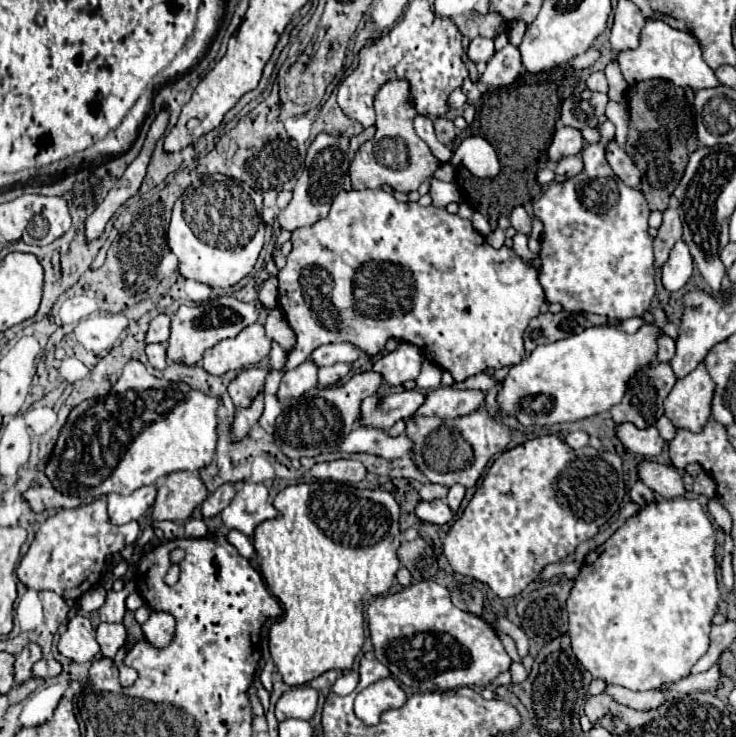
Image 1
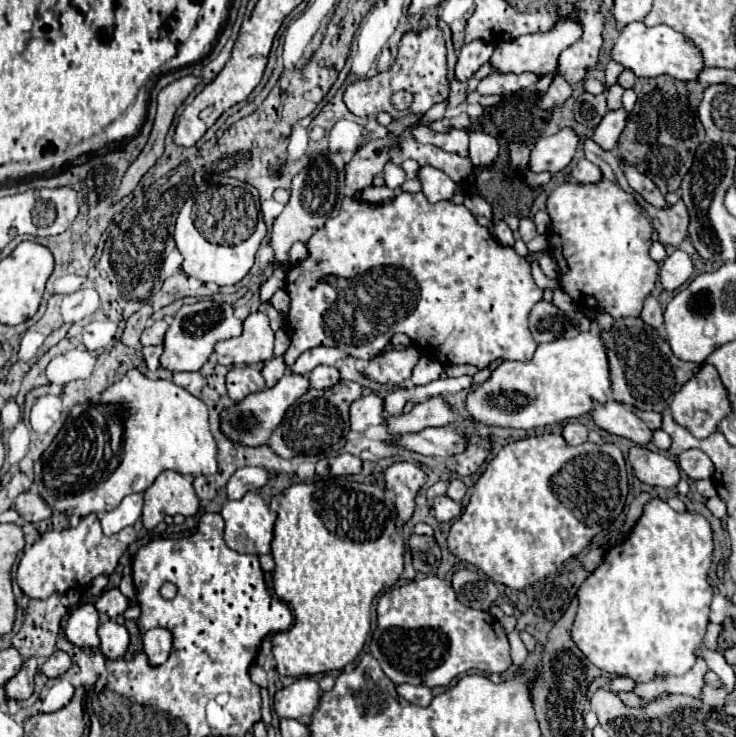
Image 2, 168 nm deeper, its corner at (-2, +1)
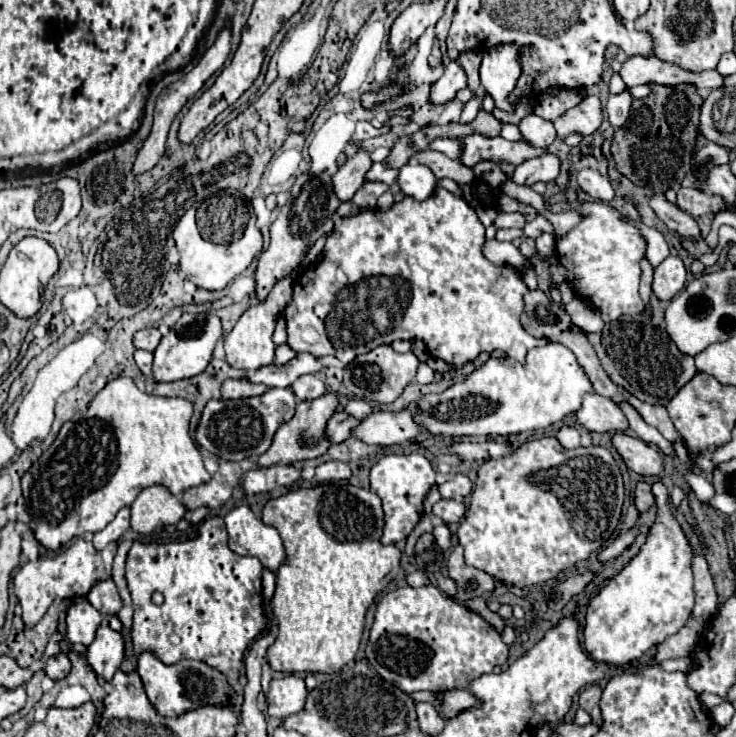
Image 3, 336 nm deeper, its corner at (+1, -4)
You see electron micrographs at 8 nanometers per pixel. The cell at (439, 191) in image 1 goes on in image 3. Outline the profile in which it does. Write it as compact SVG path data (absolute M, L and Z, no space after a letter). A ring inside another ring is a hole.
M408 162L398 172L398 186L406 196L412 196L416 200L426 200L438 184L436 176L428 166L422 166L418 162Z

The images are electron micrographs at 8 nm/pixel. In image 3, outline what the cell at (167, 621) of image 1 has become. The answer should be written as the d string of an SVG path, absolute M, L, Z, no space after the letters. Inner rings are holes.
M144 652L138 658L138 674L144 682L144 690L148 694L150 704L162 716L178 716L186 710L196 710L198 706L228 706L234 696L232 686L226 682L226 676L204 662L190 660L190 666L166 666L150 652ZM192 690L192 696L188 694Z

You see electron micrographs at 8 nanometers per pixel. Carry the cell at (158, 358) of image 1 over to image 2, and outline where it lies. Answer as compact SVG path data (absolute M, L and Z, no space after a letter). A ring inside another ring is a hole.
M155 345L155 347L143 347L143 357L147 363L149 371L155 371L159 367L159 357L163 353L163 345Z

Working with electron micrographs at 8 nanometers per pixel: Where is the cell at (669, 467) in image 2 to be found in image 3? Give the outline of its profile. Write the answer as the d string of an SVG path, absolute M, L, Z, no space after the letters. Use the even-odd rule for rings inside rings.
M616 432L612 436L612 444L630 470L634 470L634 472L638 472L640 476L646 476L646 478L660 476L662 454L654 446L650 446L650 444L642 442L640 438L630 436L626 432Z

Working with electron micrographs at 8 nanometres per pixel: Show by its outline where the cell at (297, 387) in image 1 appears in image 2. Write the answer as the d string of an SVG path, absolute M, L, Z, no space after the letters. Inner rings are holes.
M287 369L285 377L281 377L275 387L259 391L259 393L251 393L241 403L235 403L235 407L223 411L223 419L221 419L223 433L229 439L239 441L239 443L249 445L249 447L257 447L257 445L267 443L271 433L273 433L273 429L281 423L287 407L293 405L301 395L305 395L309 387L311 385L309 385L309 377L307 375L297 375L297 373Z

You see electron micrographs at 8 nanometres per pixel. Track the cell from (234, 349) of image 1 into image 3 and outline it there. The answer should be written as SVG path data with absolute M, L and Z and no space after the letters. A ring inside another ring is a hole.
M282 278L274 286L274 290L268 294L268 298L264 302L260 302L258 306L248 308L240 316L240 320L234 326L234 330L224 338L226 360L230 362L230 366L242 368L242 370L256 370L260 366L266 366L266 364L272 364L274 362L274 350L276 350L276 344L272 342L274 322L276 322L278 312L282 312L288 306L290 294L292 294L292 286L294 286L294 280L292 278Z

